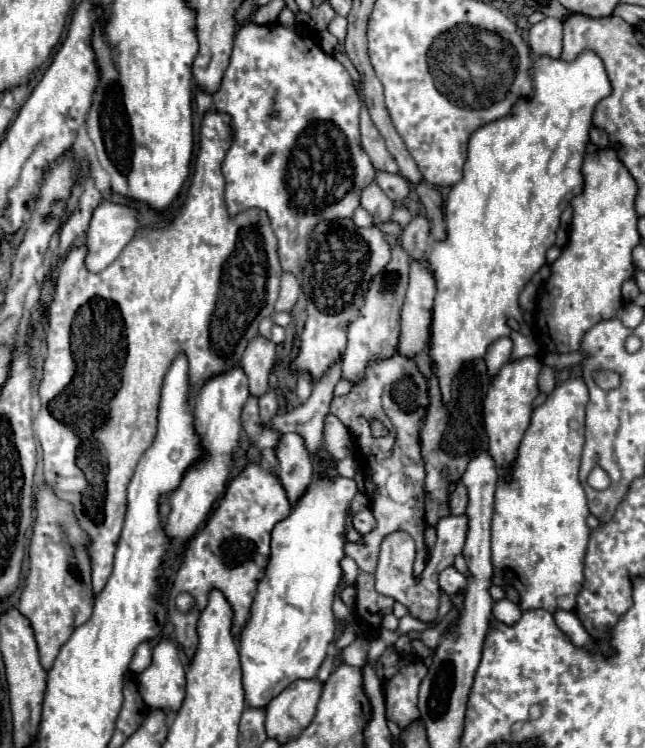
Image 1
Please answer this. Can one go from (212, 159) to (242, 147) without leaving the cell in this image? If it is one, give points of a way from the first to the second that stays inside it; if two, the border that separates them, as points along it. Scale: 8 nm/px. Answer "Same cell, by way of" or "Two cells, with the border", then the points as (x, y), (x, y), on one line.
Two cells, with the border (213, 108), (229, 113), (232, 118), (231, 126), (233, 127), (234, 140), (221, 166), (225, 179), (225, 200), (229, 211)

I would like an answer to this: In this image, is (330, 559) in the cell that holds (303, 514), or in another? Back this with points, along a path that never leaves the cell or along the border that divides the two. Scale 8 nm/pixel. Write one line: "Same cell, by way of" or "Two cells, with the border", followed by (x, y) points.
Same cell, by way of (305, 540)

